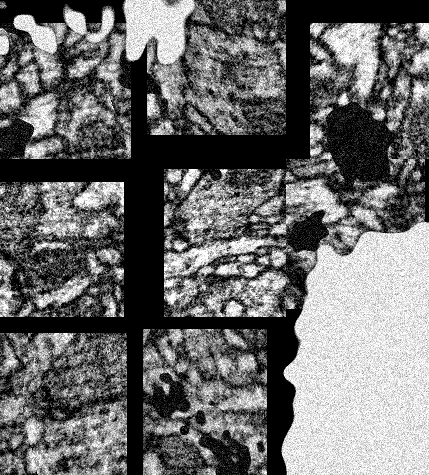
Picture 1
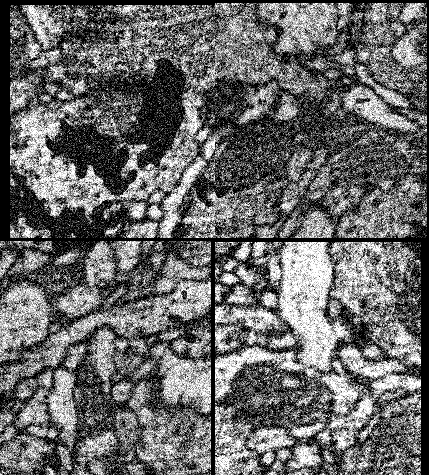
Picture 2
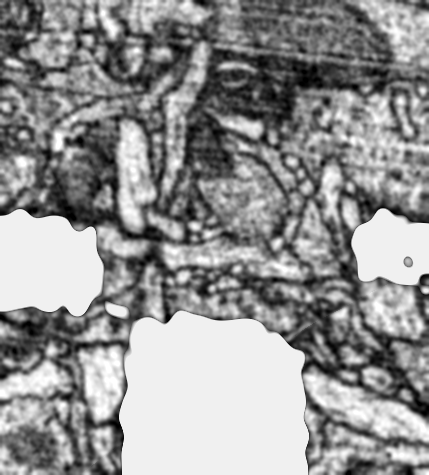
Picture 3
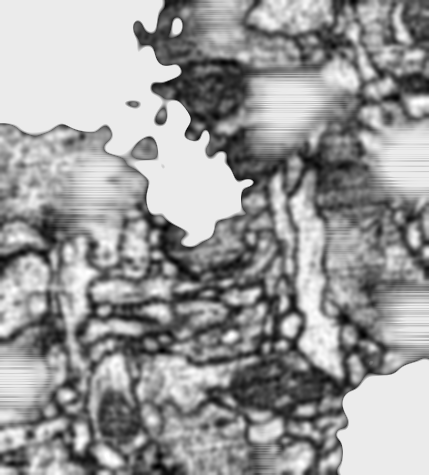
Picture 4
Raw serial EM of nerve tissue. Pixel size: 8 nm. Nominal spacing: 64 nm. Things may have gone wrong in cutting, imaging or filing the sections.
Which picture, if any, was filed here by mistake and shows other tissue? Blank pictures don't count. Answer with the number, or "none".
none

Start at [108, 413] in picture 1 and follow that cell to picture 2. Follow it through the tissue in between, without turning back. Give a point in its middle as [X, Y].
[47, 180]

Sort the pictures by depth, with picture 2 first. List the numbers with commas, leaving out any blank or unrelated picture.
2, 4, 1, 3

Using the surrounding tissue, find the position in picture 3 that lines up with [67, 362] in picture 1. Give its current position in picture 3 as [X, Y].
[369, 35]

